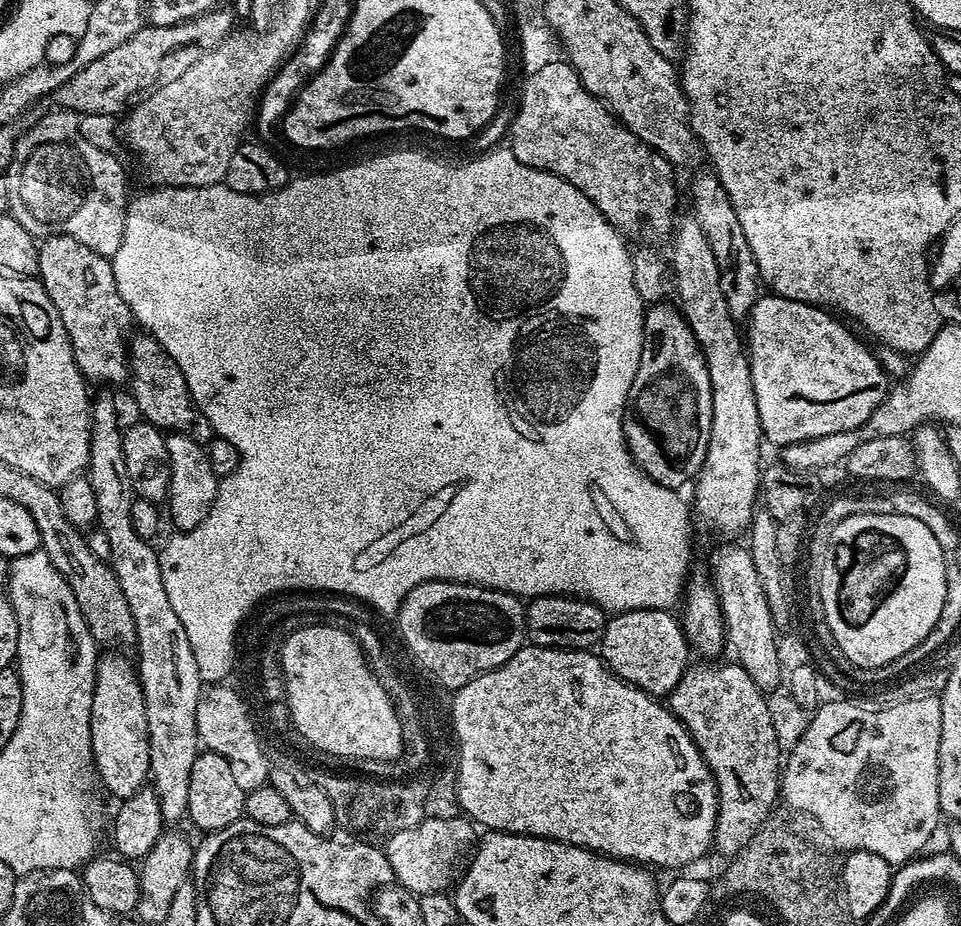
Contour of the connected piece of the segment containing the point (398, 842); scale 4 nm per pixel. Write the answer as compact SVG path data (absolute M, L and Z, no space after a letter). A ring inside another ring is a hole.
M463 815L454 818L426 818L402 834L394 834L386 841L388 861L397 885L408 892L425 896L431 892L448 892L468 873L472 857L478 847L478 828Z

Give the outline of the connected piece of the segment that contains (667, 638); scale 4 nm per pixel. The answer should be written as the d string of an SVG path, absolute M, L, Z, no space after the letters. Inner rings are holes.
M643 608L615 613L609 619L598 645L599 655L608 669L627 684L641 688L648 695L667 697L678 686L690 663L690 645L683 623L663 608Z

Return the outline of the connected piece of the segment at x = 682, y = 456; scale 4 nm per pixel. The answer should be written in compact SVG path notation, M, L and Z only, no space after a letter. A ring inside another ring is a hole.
M668 302L653 303L644 313L642 354L628 391L623 422L629 454L654 482L680 490L687 480L695 481L700 475L712 425L710 374L683 312Z

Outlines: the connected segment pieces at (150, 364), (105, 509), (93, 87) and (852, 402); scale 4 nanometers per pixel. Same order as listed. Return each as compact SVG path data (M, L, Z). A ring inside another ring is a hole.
M139 334L129 341L128 387L132 398L143 415L143 421L164 432L183 432L192 440L208 445L215 438L215 432L206 416L198 411L189 394L189 387L178 364L165 352L156 339L147 334Z
M108 396L95 397L92 400L92 437L90 438L90 454L86 475L90 486L94 486L94 498L98 498L99 531L106 534L110 541L112 572L118 578L118 586L122 586L122 594L126 594L126 602L130 612L134 614L136 630L135 647L140 654L138 675L142 694L146 702L146 726L150 734L150 773L151 785L158 794L162 806L162 818L165 825L176 826L188 815L188 799L190 798L190 770L194 770L194 762L202 751L202 745L196 725L196 715L202 697L202 681L198 662L194 662L194 650L190 650L190 638L186 638L186 629L182 626L178 614L174 614L174 606L170 606L170 598L166 598L166 582L162 582L162 566L160 554L149 541L142 539L134 531L134 522L130 522L130 506L134 493L130 486L130 478L126 474L126 458L122 454L122 423L116 417L116 404Z
M221 6L211 12L203 12L193 20L183 20L181 24L174 26L149 23L140 28L138 34L126 38L122 46L109 50L104 57L97 58L95 62L90 62L90 66L79 70L68 82L62 82L62 86L58 86L58 90L54 93L54 100L60 103L57 105L65 112L74 112L80 116L102 114L115 117L116 112L123 113L141 93L151 89L161 79L160 63L167 56L174 55L179 48L211 50L218 47L234 31L232 20L234 21L233 9Z
M775 294L761 295L750 310L746 321L746 347L754 382L754 398L758 402L760 431L767 443L769 440L775 446L797 444L810 438L822 438L822 434L854 430L862 426L870 414L874 414L876 407L888 395L890 380L880 367L875 351L871 347L868 349L835 318L831 311L823 307Z

